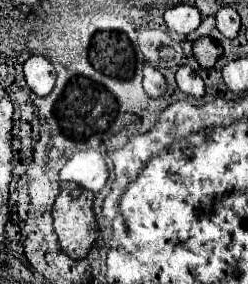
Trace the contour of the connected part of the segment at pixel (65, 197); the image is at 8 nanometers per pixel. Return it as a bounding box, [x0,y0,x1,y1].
[53,188,97,260]

